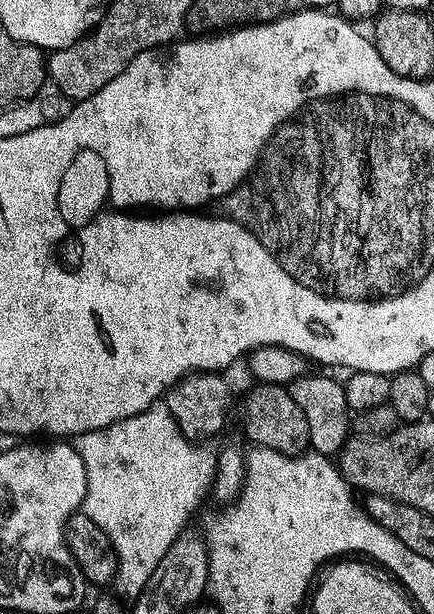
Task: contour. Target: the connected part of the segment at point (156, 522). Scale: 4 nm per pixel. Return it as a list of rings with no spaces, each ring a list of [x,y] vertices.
[[[158,401],[153,406],[146,409],[143,413],[139,413],[135,417],[127,417],[115,421],[111,425],[107,425],[103,429],[95,429],[88,431],[82,435],[76,436],[75,446],[79,457],[83,457],[83,469],[87,469],[87,493],[85,494],[85,502],[83,504],[83,513],[87,517],[91,517],[91,521],[95,521],[95,525],[99,525],[99,529],[103,529],[103,533],[107,533],[107,537],[111,537],[111,545],[115,545],[115,553],[117,554],[117,578],[115,580],[115,588],[121,595],[129,595],[128,597],[136,597],[141,590],[147,585],[149,575],[155,569],[155,565],[159,565],[159,561],[163,561],[163,553],[167,553],[167,549],[171,549],[171,545],[176,541],[178,535],[190,526],[189,518],[197,511],[197,506],[204,501],[205,495],[210,494],[213,486],[213,471],[205,465],[181,465],[187,457],[192,453],[195,447],[194,440],[189,439],[179,429],[179,425],[175,421],[175,417],[169,412],[169,408],[164,402]]]

